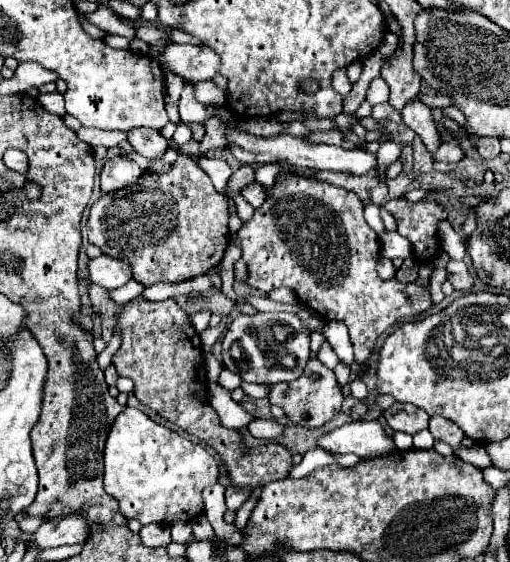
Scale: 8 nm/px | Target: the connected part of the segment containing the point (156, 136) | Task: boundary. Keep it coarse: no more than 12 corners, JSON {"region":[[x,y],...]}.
{"region":[[132,128],[128,142],[146,158],[160,158],[168,140],[158,130]]}

